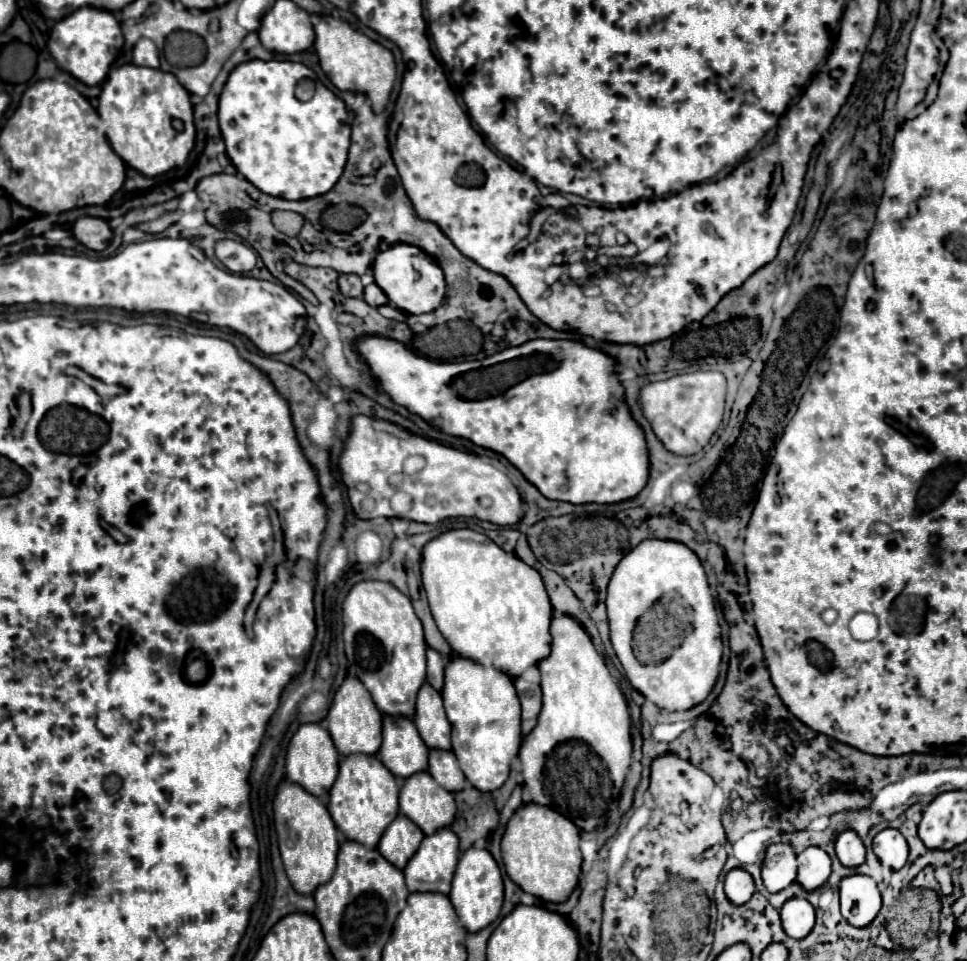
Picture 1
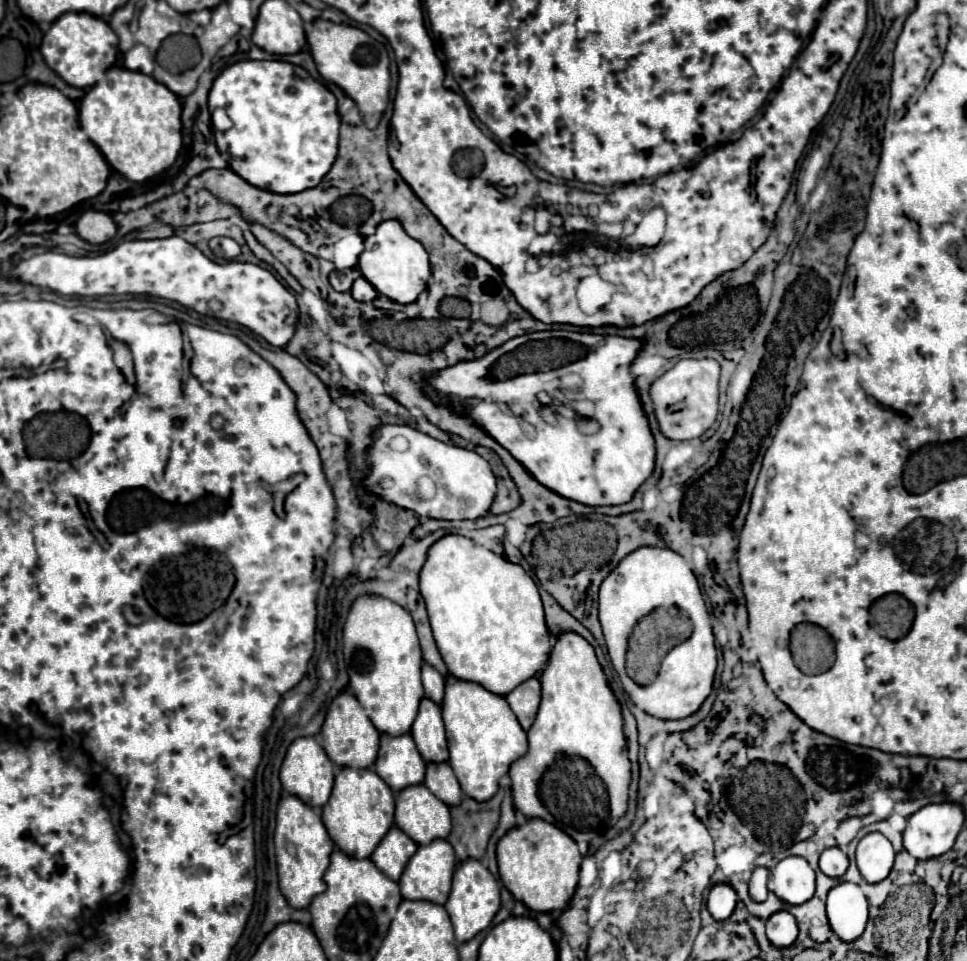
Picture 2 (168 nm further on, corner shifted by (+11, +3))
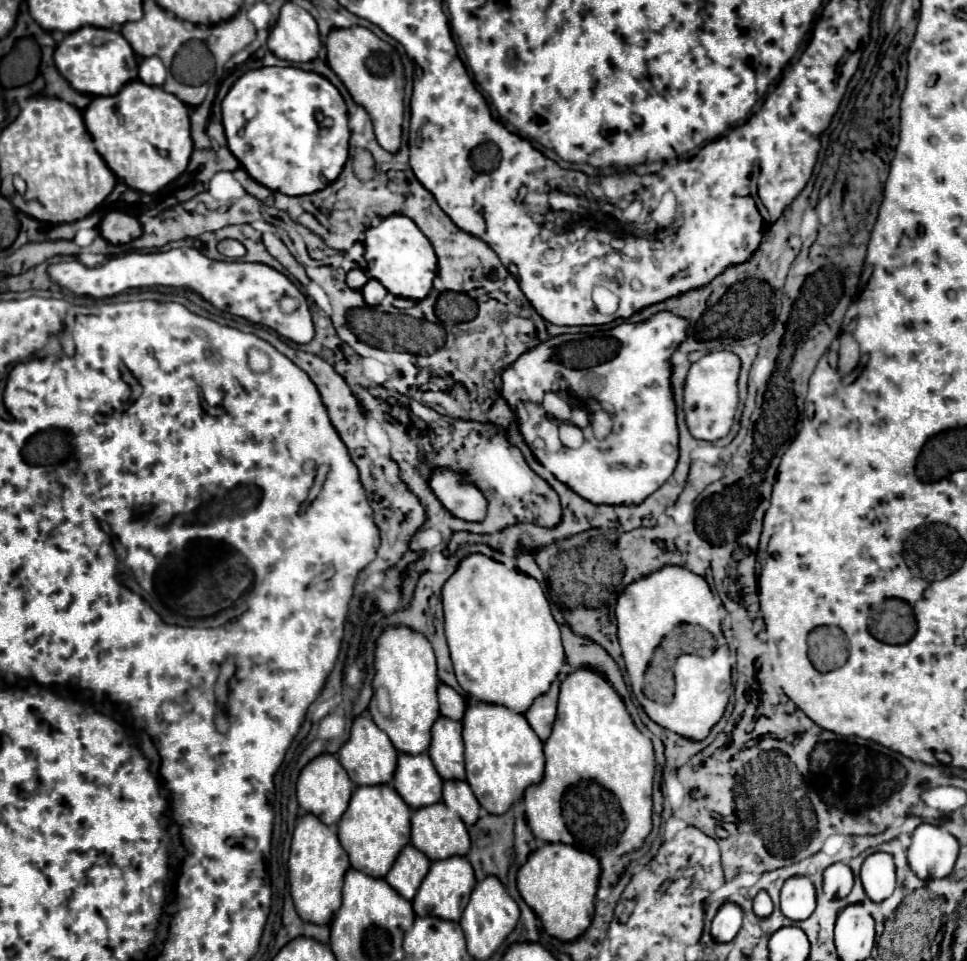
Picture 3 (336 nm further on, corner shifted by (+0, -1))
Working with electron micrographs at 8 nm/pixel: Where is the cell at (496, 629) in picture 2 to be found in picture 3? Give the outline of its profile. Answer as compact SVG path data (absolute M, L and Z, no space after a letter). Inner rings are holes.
M469 554L459 562L449 582L445 582L441 600L445 610L445 636L457 682L471 698L501 704L523 714L537 696L549 690L549 684L557 678L559 668L565 662L565 654L559 626L551 616L547 596L535 578L519 570L511 570L485 554Z

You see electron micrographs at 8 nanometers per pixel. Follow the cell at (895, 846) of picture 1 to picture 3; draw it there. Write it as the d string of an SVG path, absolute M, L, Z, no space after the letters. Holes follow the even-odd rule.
M887 852L869 854L861 866L861 882L873 902L889 898L897 884L897 868L893 856Z

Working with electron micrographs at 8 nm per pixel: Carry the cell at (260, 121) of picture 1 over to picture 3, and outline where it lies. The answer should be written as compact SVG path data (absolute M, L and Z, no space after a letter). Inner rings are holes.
M285 66L285 68L259 68L259 70L249 70L245 72L229 90L229 94L225 96L223 100L223 128L225 128L225 136L227 136L227 144L229 144L229 150L233 152L233 156L241 162L241 166L247 170L247 174L257 180L259 184L263 184L265 188L269 190L275 190L275 192L281 192L281 194L287 194L287 196L305 196L305 194L313 194L313 192L319 192L323 188L327 188L341 172L343 172L343 166L345 166L345 160L349 158L349 139L351 132L349 126L347 126L347 106L343 102L343 96L339 94L339 90L323 76L315 74L315 72L305 72L301 68L295 68L295 66Z

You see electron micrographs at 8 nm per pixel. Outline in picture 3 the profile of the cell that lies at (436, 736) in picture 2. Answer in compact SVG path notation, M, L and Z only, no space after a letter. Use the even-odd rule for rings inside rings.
M439 716L431 728L431 744L429 756L443 780L461 778L465 780L465 766L463 766L463 738L461 738L461 724Z

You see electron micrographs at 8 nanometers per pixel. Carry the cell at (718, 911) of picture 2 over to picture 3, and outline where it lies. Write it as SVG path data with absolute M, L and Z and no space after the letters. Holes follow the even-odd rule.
M725 902L713 918L711 924L713 938L717 942L731 942L741 928L741 920L743 920L743 910L735 902Z

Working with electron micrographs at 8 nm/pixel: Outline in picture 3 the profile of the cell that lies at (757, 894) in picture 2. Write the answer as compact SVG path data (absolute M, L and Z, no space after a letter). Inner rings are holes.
M761 890L761 892L755 896L753 912L755 912L759 918L767 918L767 916L773 912L773 902L771 902L771 898L769 898L769 894L767 894L765 890Z

